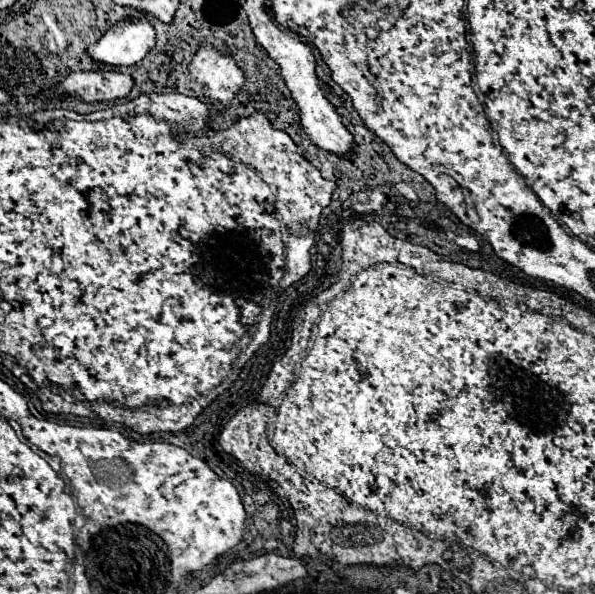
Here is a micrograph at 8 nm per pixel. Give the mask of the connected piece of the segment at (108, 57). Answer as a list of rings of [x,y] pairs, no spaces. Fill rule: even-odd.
[[[124,19],[108,29],[102,39],[88,49],[94,61],[108,65],[134,65],[142,61],[156,45],[154,27],[148,21]]]

